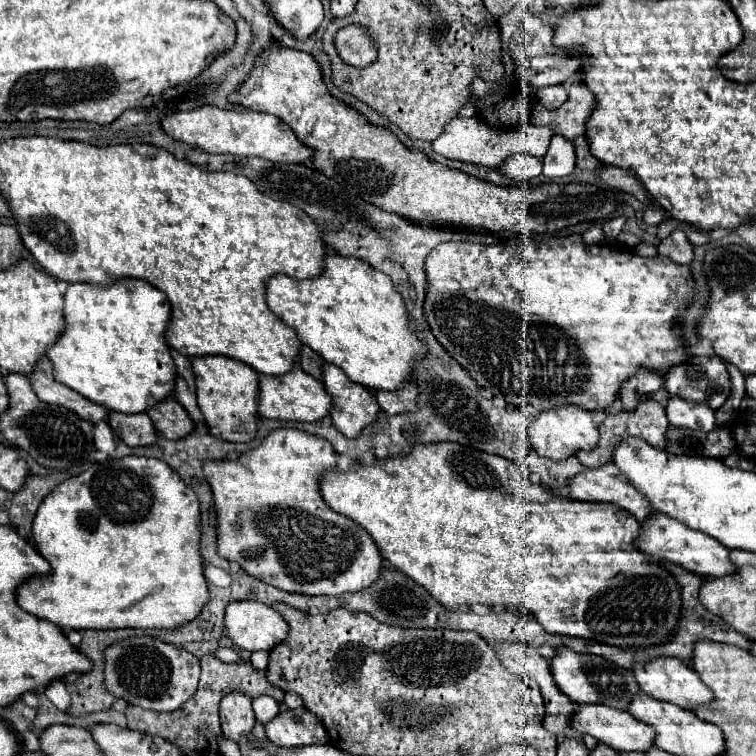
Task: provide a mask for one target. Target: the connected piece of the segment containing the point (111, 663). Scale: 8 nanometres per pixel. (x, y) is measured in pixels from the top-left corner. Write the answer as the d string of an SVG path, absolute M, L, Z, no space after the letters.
M126 637L104 649L104 687L116 699L140 709L172 713L196 691L200 661L182 647L158 637Z

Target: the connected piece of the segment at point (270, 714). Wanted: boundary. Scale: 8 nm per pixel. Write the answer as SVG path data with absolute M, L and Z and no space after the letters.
M256 697L252 701L252 707L254 707L254 713L256 713L256 719L260 723L268 723L270 719L274 719L278 715L278 701L272 699L272 697Z

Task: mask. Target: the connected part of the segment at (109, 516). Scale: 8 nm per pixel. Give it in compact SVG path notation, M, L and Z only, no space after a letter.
M136 455L94 463L84 473L54 487L40 503L32 523L32 537L52 571L18 585L16 603L40 619L76 631L184 625L208 603L208 587L202 575L204 563L198 555L198 515L196 493L166 463Z

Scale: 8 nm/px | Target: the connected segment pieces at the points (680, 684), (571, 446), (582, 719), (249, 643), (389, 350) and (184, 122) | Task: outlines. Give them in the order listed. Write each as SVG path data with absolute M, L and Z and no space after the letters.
M662 655L662 657L656 657L652 661L634 663L632 673L634 673L634 677L644 693L652 695L654 699L670 701L682 709L692 709L696 705L702 705L702 703L708 703L714 699L712 691L700 681L696 671L692 671L690 665L686 665L686 663L680 663L680 659L672 659L672 657Z
M562 405L554 409L546 409L536 415L536 419L528 427L528 439L538 455L550 457L550 459L566 459L568 455L574 455L578 449L592 449L598 443L598 427L592 419L590 411L584 411L574 405Z
M582 703L580 709L572 715L568 727L572 729L572 733L592 735L600 743L604 743L616 751L646 751L654 745L654 731L646 723L634 719L628 711L612 709L602 703Z
M232 601L224 613L226 637L240 649L270 651L288 635L288 625L270 605Z
M338 253L324 255L322 273L310 279L292 279L288 275L272 275L266 281L266 303L278 315L286 327L292 327L298 341L314 349L324 361L340 367L352 381L368 387L368 389L388 389L396 391L408 381L408 373L412 371L412 359L422 357L426 345L418 341L406 325L406 307L402 297L394 291L392 281L382 271L376 271L370 263L344 257Z
M202 105L192 111L178 111L170 113L162 119L164 131L184 141L192 147L200 147L208 153L232 153L240 157L262 157L272 163L308 163L314 157L312 147L300 143L294 135L294 131L280 121L276 115L260 113L260 111L226 111L218 109L214 105Z

